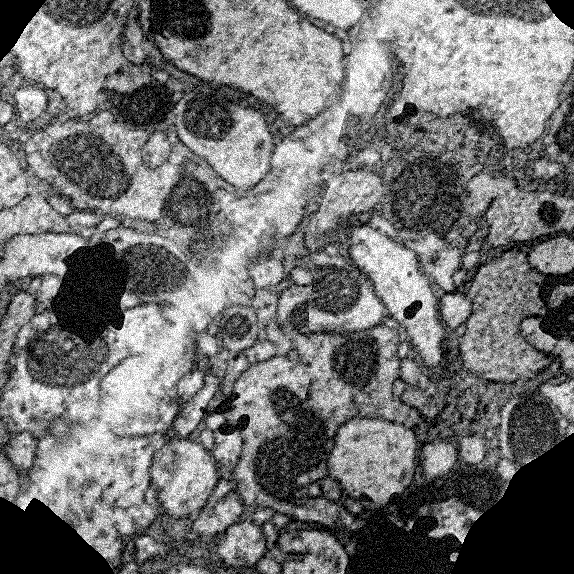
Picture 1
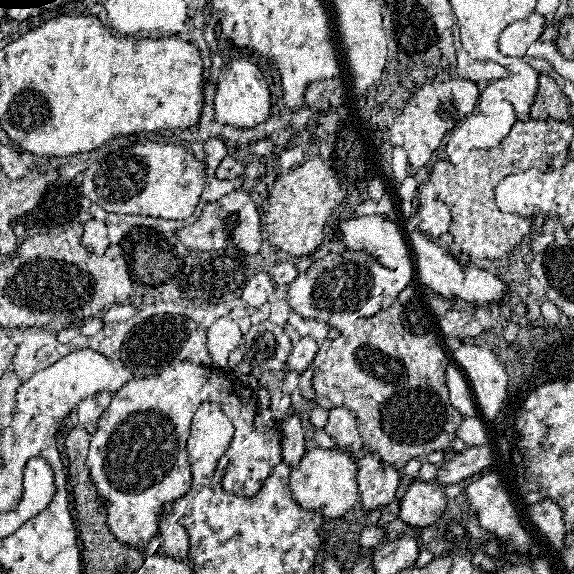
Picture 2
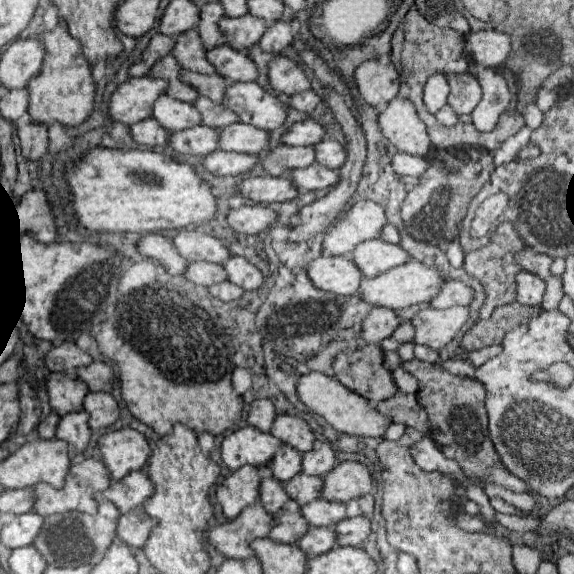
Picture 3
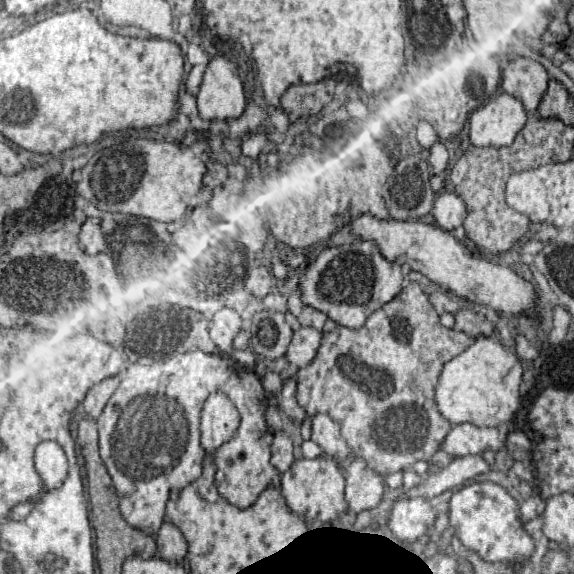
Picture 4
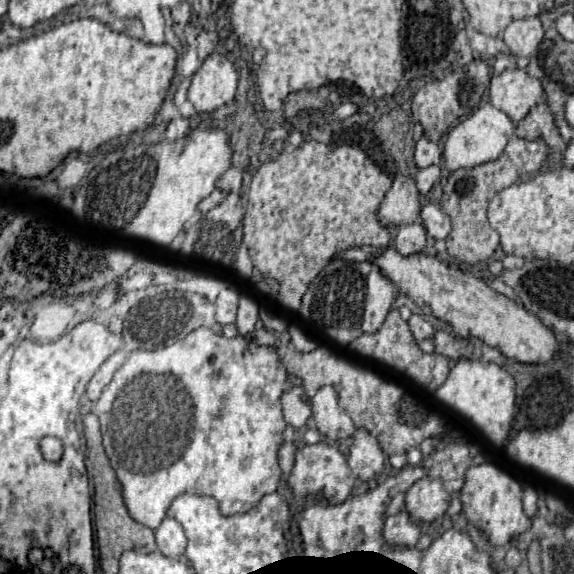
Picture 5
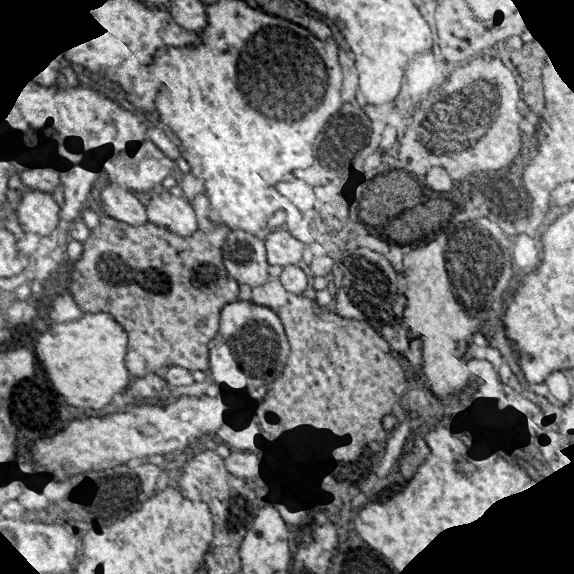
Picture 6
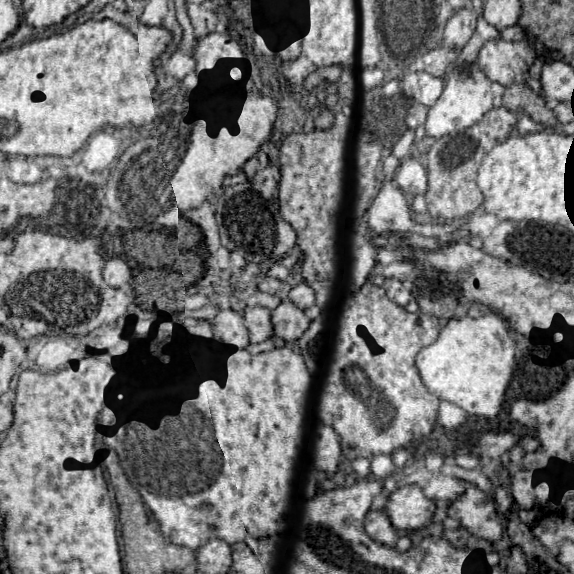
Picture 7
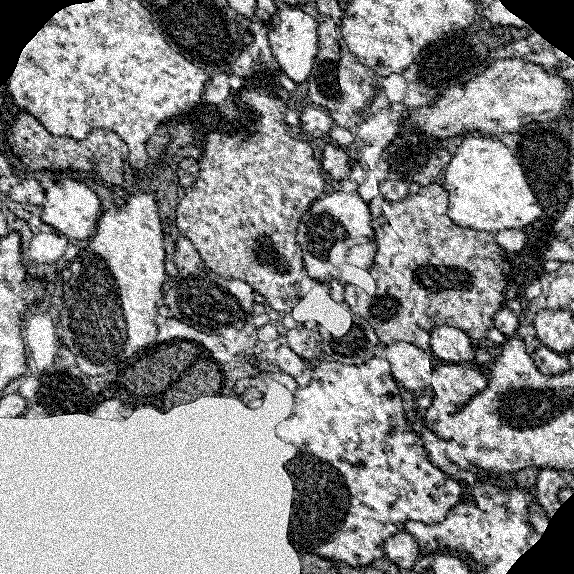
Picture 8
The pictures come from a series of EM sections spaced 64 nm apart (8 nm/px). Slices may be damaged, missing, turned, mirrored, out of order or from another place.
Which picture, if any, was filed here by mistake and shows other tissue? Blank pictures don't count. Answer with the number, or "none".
3

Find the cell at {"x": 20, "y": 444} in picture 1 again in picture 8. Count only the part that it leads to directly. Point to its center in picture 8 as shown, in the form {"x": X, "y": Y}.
{"x": 402, "y": 548}

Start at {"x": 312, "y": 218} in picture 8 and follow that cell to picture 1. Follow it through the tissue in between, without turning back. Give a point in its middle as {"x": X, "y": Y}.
{"x": 333, "y": 294}

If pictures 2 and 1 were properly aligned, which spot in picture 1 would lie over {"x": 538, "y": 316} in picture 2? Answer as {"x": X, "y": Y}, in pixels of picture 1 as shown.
{"x": 478, "y": 440}

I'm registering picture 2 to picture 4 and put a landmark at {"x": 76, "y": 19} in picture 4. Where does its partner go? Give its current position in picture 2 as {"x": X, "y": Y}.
{"x": 83, "y": 20}

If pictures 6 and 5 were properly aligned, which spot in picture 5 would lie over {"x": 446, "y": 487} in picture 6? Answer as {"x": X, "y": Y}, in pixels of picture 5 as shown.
{"x": 304, "y": 54}

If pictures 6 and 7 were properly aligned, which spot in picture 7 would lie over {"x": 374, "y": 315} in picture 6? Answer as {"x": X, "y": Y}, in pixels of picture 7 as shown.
{"x": 266, "y": 213}

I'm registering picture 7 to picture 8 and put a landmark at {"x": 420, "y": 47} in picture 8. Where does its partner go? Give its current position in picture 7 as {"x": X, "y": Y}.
{"x": 531, "y": 216}

